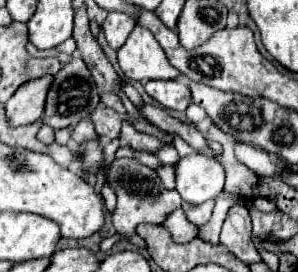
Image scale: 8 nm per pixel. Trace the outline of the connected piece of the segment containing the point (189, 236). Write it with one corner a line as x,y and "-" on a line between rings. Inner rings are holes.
181,208
171,212
171,216
167,216
167,220
163,220
163,228
167,228
167,232
171,232
173,240
179,240
179,244
185,244
187,240
193,240
199,234
197,226
191,224
185,218

